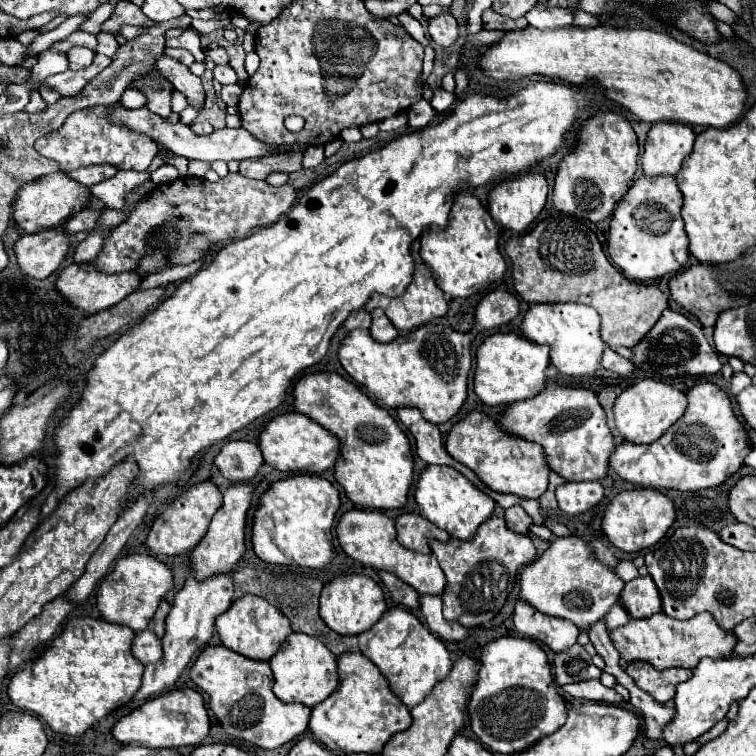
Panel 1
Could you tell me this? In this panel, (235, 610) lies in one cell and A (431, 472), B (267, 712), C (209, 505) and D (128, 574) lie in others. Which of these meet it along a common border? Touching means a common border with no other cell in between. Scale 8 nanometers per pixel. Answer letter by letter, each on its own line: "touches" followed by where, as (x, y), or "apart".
A: apart
B: touches (243, 654)
C: apart
D: apart

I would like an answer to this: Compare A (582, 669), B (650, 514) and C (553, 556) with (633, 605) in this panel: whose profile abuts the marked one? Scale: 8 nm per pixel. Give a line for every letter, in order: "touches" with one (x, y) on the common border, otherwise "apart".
A: apart
B: apart
C: touches (621, 591)

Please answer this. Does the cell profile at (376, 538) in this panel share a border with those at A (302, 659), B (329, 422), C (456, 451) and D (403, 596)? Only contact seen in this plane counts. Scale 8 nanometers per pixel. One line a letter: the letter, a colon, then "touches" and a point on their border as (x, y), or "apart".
A: apart
B: touches (371, 509)
C: apart
D: touches (402, 580)

